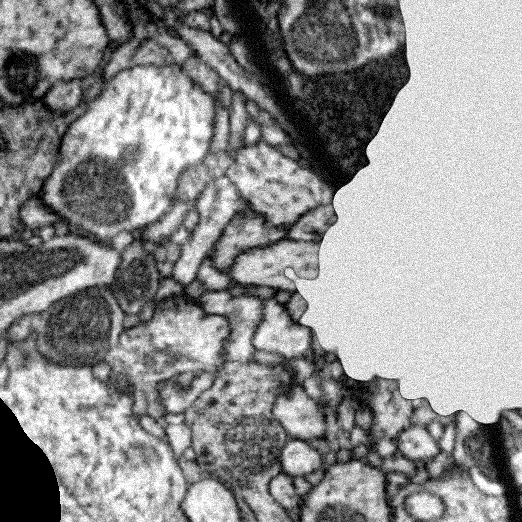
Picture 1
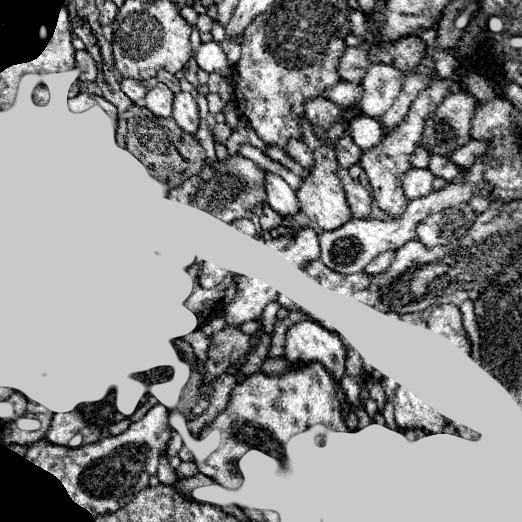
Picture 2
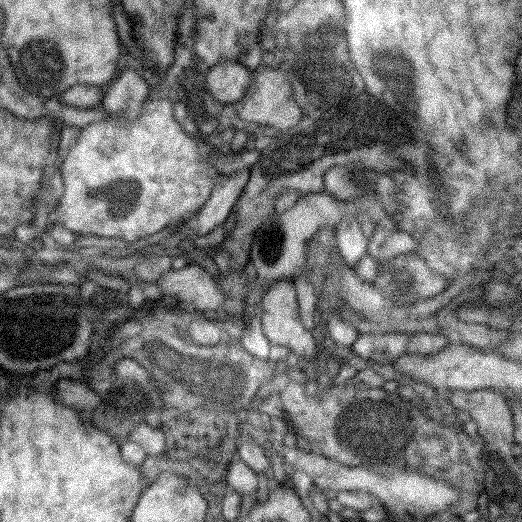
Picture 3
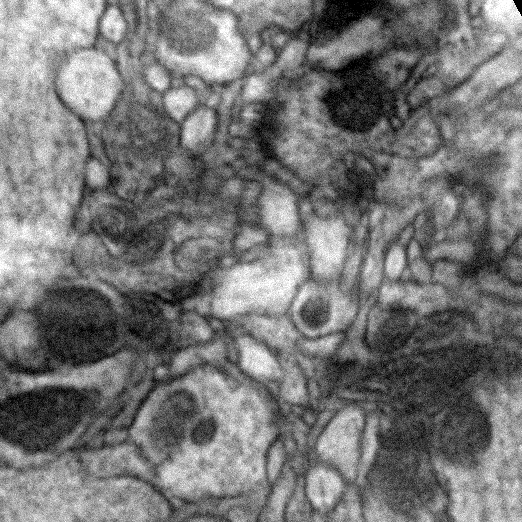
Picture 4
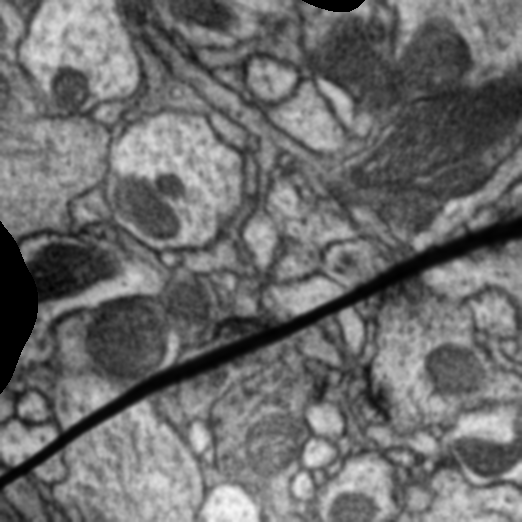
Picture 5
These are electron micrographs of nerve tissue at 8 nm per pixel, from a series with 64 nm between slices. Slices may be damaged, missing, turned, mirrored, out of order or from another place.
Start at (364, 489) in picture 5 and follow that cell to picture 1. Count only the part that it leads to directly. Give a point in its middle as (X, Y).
(345, 514)

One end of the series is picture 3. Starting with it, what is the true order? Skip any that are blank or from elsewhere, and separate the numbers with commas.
3, 2, 4, 5, 1

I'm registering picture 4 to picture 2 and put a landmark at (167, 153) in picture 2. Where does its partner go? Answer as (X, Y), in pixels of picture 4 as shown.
(151, 155)

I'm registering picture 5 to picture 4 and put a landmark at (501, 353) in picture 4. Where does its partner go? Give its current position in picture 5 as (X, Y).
(513, 117)

